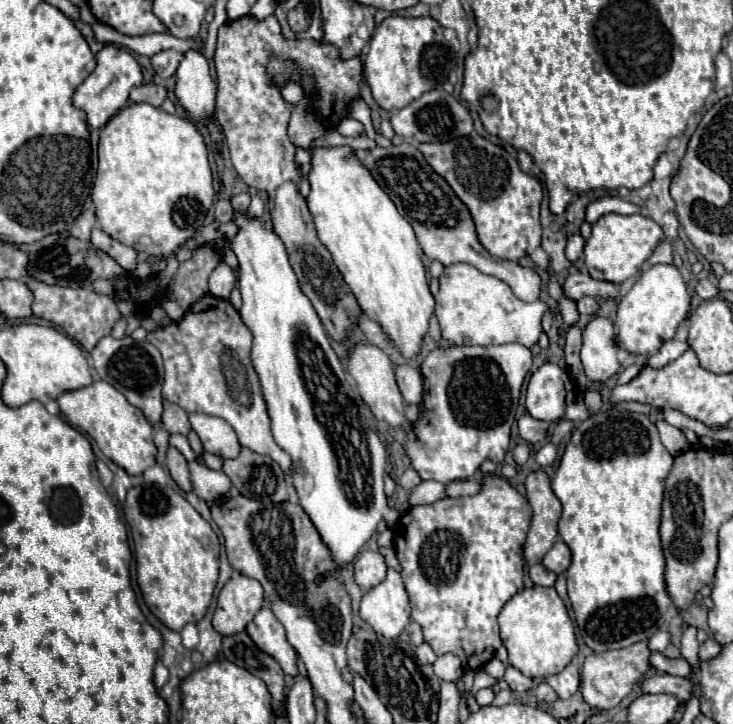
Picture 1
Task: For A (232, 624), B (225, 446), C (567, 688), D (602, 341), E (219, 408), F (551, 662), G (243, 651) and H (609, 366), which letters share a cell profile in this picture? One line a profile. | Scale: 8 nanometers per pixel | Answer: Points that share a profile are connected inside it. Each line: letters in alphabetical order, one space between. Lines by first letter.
A
B
C
D H
E
F
G

